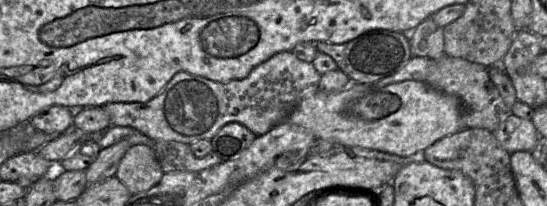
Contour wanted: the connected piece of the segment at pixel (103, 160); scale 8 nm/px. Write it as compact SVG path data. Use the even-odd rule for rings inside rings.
M134 132L127 138L101 149L97 158L85 169L88 185L114 176L127 150L134 145L147 144L147 138L141 132Z

